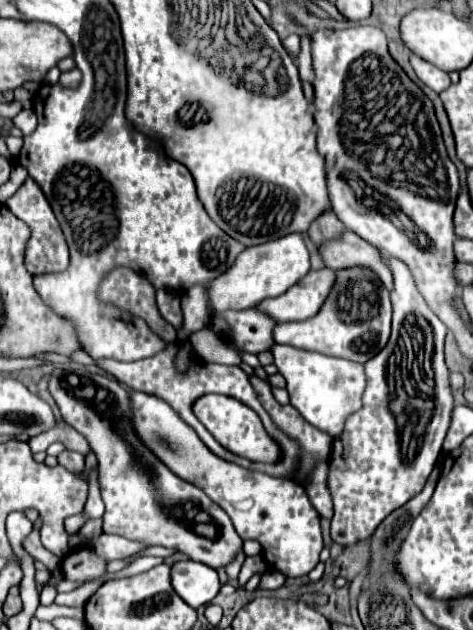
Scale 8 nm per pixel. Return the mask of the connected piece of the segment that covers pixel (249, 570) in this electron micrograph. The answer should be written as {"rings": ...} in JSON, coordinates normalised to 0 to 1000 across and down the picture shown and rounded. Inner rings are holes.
{"rings":[[[543,881],[543,884],[522,884],[518,894],[514,894],[514,900],[510,900],[510,910],[505,910],[505,929],[518,929],[522,919],[526,919],[531,913],[539,913],[543,906],[548,906],[548,910],[560,910],[560,906],[564,906],[564,894],[552,887],[552,881]]]}

